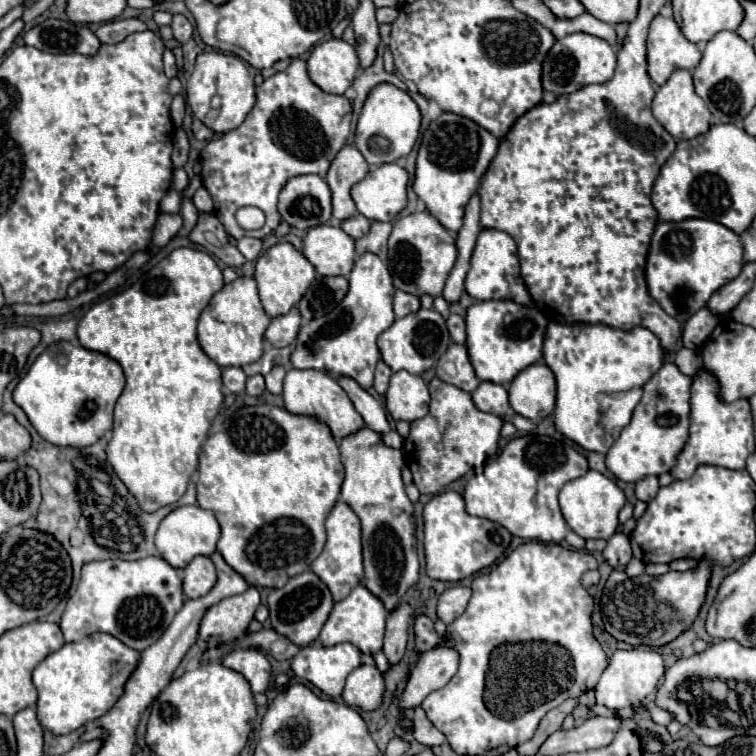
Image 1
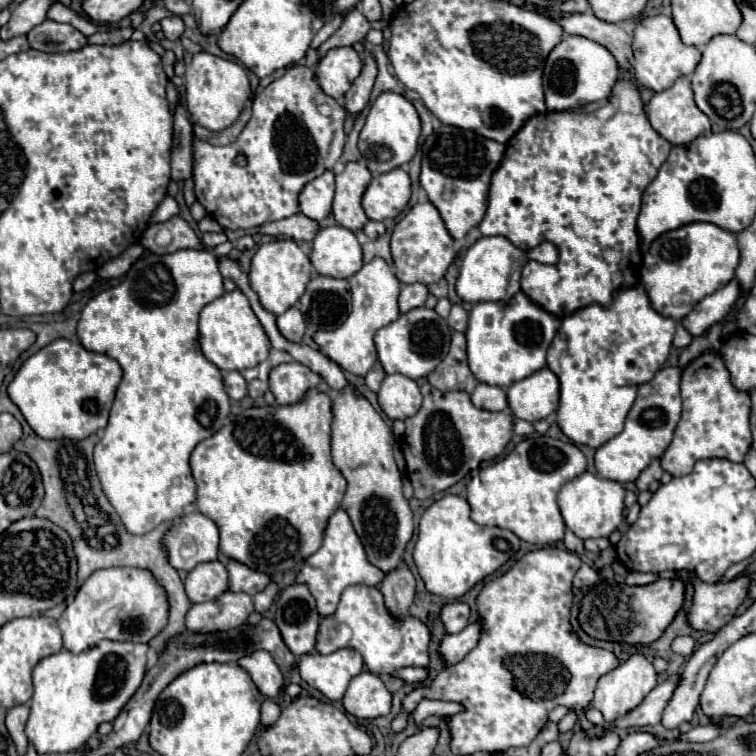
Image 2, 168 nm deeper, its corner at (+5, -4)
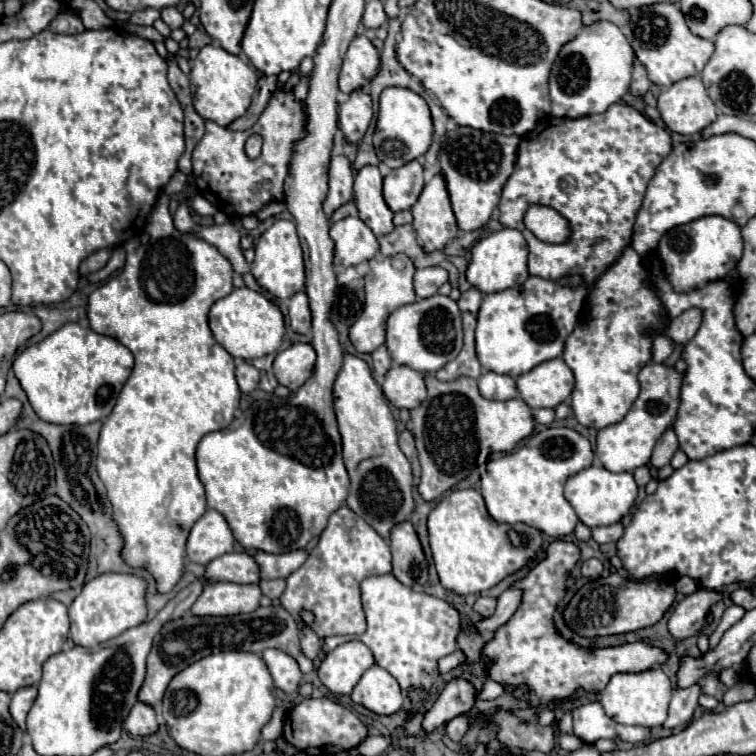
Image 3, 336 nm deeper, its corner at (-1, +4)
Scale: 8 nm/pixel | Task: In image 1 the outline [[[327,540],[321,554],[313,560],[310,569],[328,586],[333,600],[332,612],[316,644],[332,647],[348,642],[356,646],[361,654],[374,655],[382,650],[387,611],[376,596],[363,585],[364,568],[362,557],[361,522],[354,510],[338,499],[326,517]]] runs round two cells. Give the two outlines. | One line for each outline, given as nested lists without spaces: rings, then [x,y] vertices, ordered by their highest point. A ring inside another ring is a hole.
[[[338,499],[326,517],[325,531],[327,540],[321,554],[313,560],[310,569],[328,586],[335,602],[344,600],[350,591],[363,583],[364,568],[362,557],[361,522],[354,510]]]
[[[363,583],[357,584],[344,600],[334,603],[328,620],[317,636],[316,644],[322,647],[332,647],[348,642],[356,646],[361,654],[373,656],[382,650],[386,620],[387,611],[382,602],[372,595]]]

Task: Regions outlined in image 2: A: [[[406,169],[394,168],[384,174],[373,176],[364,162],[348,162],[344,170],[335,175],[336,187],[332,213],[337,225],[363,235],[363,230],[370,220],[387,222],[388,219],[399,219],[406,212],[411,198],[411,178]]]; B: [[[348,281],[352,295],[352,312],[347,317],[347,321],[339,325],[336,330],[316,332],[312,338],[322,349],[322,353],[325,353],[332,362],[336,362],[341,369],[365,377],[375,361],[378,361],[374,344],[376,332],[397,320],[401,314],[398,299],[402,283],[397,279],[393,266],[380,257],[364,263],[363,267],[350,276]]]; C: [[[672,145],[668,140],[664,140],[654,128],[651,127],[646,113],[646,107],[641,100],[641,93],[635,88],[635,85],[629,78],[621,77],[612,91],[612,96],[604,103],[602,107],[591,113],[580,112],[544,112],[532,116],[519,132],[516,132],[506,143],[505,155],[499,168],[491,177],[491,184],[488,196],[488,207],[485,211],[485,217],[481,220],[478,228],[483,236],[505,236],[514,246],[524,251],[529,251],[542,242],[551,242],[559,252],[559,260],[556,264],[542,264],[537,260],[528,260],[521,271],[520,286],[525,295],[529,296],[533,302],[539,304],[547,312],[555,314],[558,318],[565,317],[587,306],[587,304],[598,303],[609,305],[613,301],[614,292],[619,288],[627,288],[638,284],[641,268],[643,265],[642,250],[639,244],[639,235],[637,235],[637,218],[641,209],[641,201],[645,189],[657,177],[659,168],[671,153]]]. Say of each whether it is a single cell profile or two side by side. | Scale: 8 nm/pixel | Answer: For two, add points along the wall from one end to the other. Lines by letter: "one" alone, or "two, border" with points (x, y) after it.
A: two, border (373, 176), (361, 196), (362, 208), (370, 219)
B: one
C: one

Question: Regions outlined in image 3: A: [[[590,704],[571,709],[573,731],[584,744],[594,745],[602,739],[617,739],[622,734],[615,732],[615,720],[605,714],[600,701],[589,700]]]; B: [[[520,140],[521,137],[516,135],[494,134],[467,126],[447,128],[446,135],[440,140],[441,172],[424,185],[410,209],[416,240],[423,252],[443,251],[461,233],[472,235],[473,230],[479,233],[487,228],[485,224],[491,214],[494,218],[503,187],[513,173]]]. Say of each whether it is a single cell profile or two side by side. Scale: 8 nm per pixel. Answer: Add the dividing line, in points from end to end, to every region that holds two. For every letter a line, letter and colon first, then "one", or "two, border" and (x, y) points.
A: one
B: two, border (440, 172), (449, 196), (452, 212), (461, 232)

